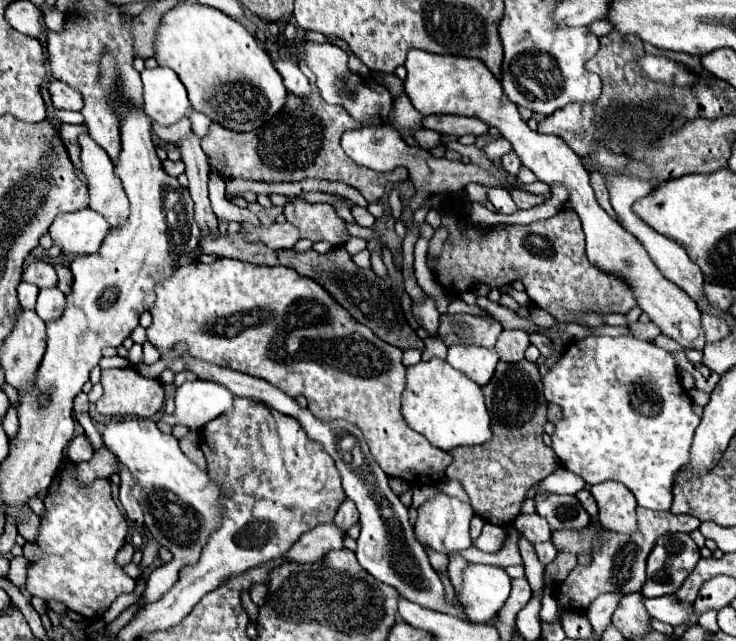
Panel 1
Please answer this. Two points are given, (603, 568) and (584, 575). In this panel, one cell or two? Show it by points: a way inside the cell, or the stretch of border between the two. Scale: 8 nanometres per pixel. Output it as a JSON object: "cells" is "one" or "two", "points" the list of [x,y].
{"cells":"one","points":[[593,573]]}

